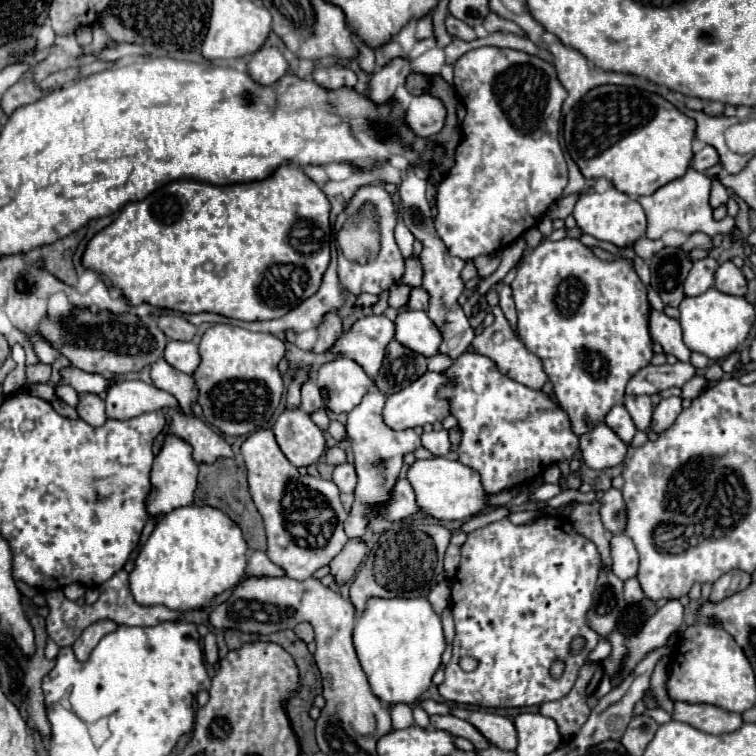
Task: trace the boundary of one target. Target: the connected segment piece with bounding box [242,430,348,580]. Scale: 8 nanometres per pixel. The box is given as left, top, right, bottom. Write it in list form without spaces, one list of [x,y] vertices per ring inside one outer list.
[[[258,430],[254,432],[244,444],[242,444],[242,456],[244,464],[248,470],[248,486],[250,494],[254,498],[254,504],[258,512],[262,514],[264,526],[266,526],[266,538],[268,538],[268,548],[266,554],[268,558],[278,564],[288,578],[292,580],[306,580],[310,578],[318,568],[328,566],[344,548],[348,542],[344,534],[344,520],[346,520],[346,510],[340,504],[340,490],[332,480],[324,478],[314,478],[308,474],[300,474],[282,454],[278,448],[272,430]]]

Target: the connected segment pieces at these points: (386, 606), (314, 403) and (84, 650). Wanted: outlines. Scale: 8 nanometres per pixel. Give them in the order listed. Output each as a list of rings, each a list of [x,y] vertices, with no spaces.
[[[370,598],[366,604],[366,612],[362,618],[356,620],[354,628],[354,648],[358,654],[358,660],[362,664],[362,670],[372,686],[372,692],[386,704],[412,704],[416,698],[420,698],[428,686],[432,684],[432,676],[438,670],[442,662],[442,652],[446,648],[442,624],[428,600],[420,598]]]
[[[304,382],[300,392],[302,392],[302,404],[300,404],[300,408],[306,414],[312,414],[312,412],[316,412],[322,406],[322,398],[320,398],[316,382]]]
[[[100,620],[100,622],[94,622],[92,626],[88,626],[88,628],[82,632],[82,636],[80,636],[80,638],[74,642],[74,646],[72,646],[76,658],[78,658],[80,662],[84,662],[84,660],[90,656],[90,652],[96,648],[96,644],[98,644],[106,634],[114,632],[116,628],[118,628],[118,624],[114,624],[114,622],[110,622],[110,620]]]

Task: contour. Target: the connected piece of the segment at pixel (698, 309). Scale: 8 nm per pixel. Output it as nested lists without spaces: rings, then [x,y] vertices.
[[[710,288],[700,296],[686,296],[680,302],[680,326],[684,332],[684,344],[692,352],[700,352],[710,360],[720,360],[726,358],[730,352],[734,352],[746,340],[752,324],[754,324],[752,304],[746,298],[730,296],[716,288]]]

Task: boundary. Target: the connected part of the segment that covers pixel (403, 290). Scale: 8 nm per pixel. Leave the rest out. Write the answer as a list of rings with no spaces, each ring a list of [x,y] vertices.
[[[402,284],[402,286],[392,286],[390,288],[390,298],[388,298],[388,304],[394,308],[394,310],[402,310],[408,306],[408,300],[410,300],[410,292],[412,288]]]

